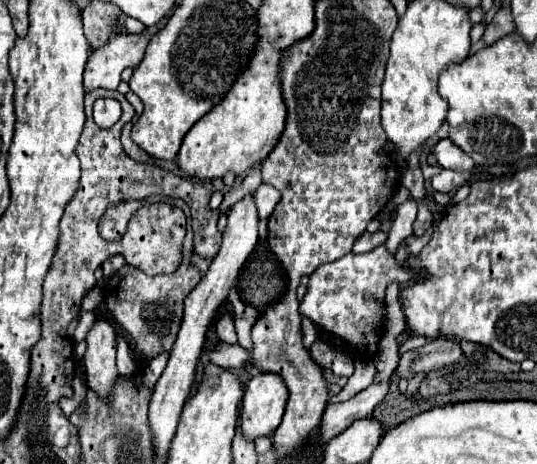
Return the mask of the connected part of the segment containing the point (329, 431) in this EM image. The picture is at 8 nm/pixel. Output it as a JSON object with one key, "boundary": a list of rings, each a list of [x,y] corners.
{"boundary":[[[372,384],[346,402],[336,402],[336,404],[328,402],[322,422],[320,422],[322,444],[326,444],[336,434],[344,432],[354,420],[368,418],[372,414],[374,406],[384,400],[384,396],[388,394],[388,388],[390,388],[390,384]]]}

